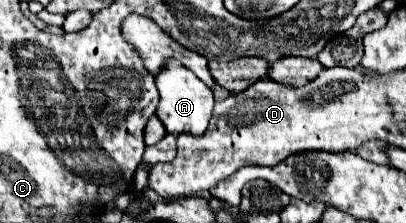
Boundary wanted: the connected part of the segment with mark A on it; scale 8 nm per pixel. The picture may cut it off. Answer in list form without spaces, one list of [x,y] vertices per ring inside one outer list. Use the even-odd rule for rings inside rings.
[[[167,60],[163,70],[155,76],[155,84],[159,90],[159,104],[157,104],[157,116],[167,128],[169,134],[183,134],[191,132],[195,136],[201,136],[207,126],[213,112],[213,92],[209,86],[205,86],[189,68],[185,68],[179,60]]]

